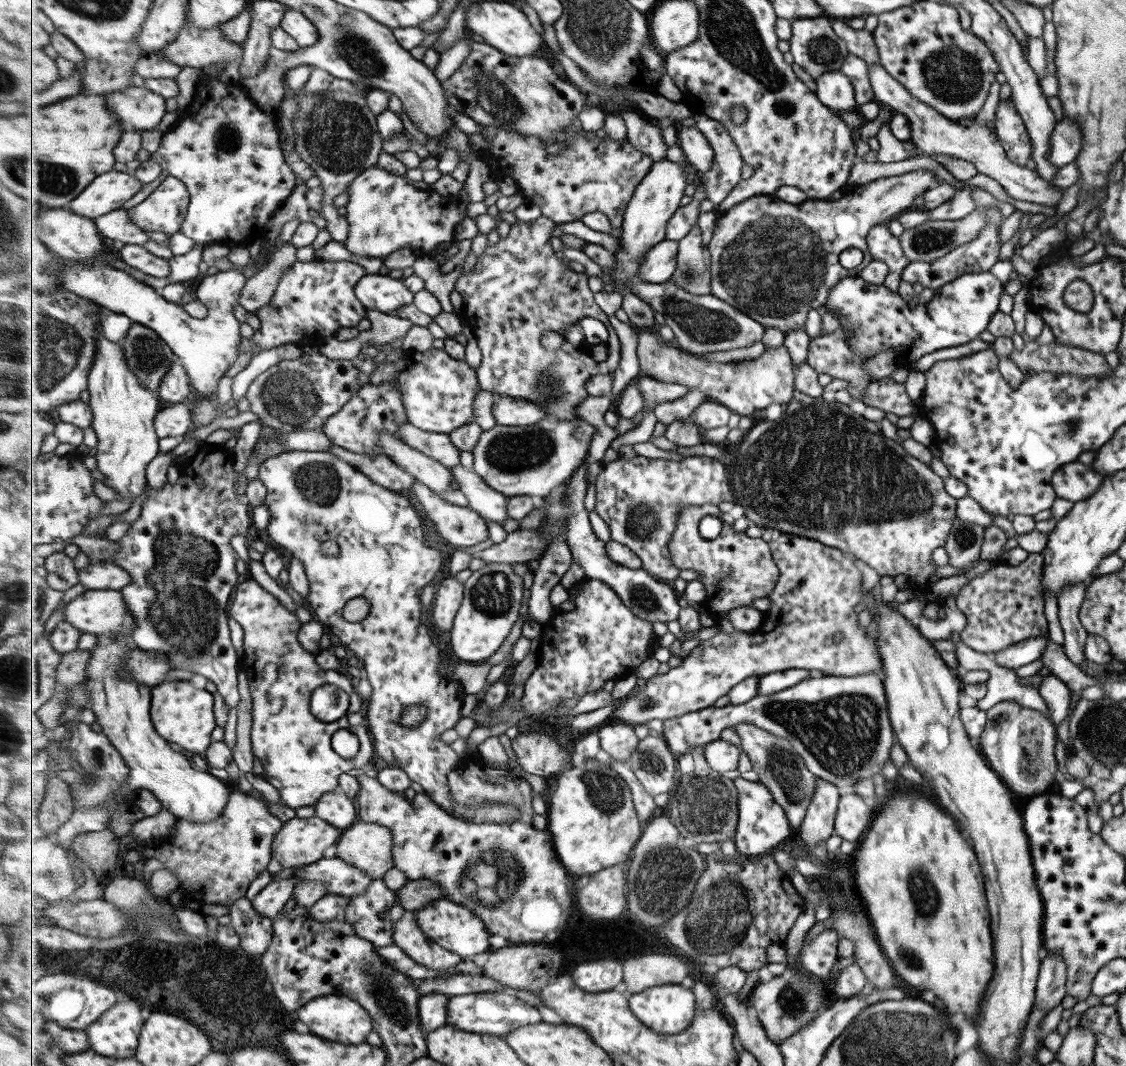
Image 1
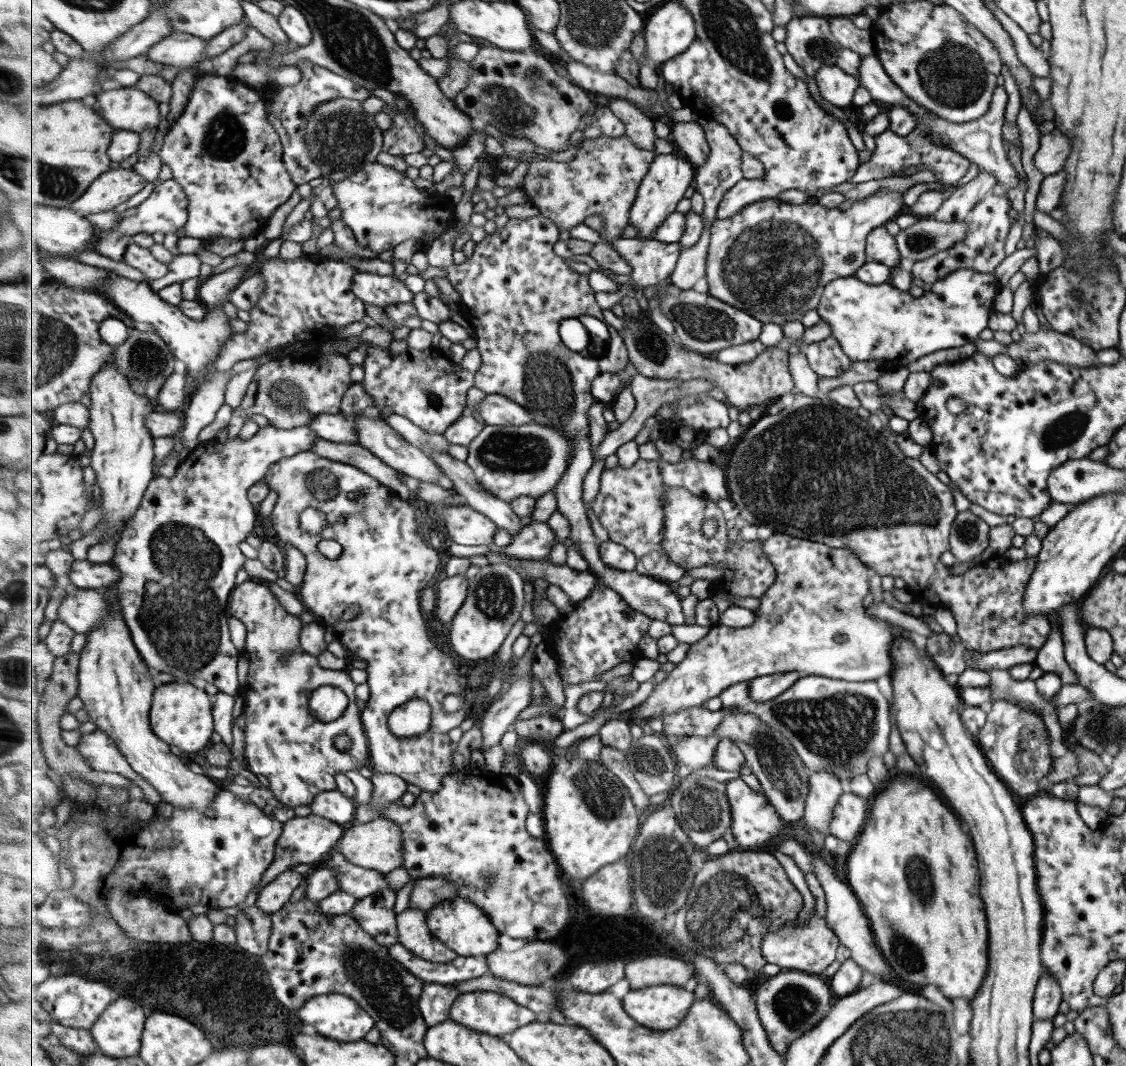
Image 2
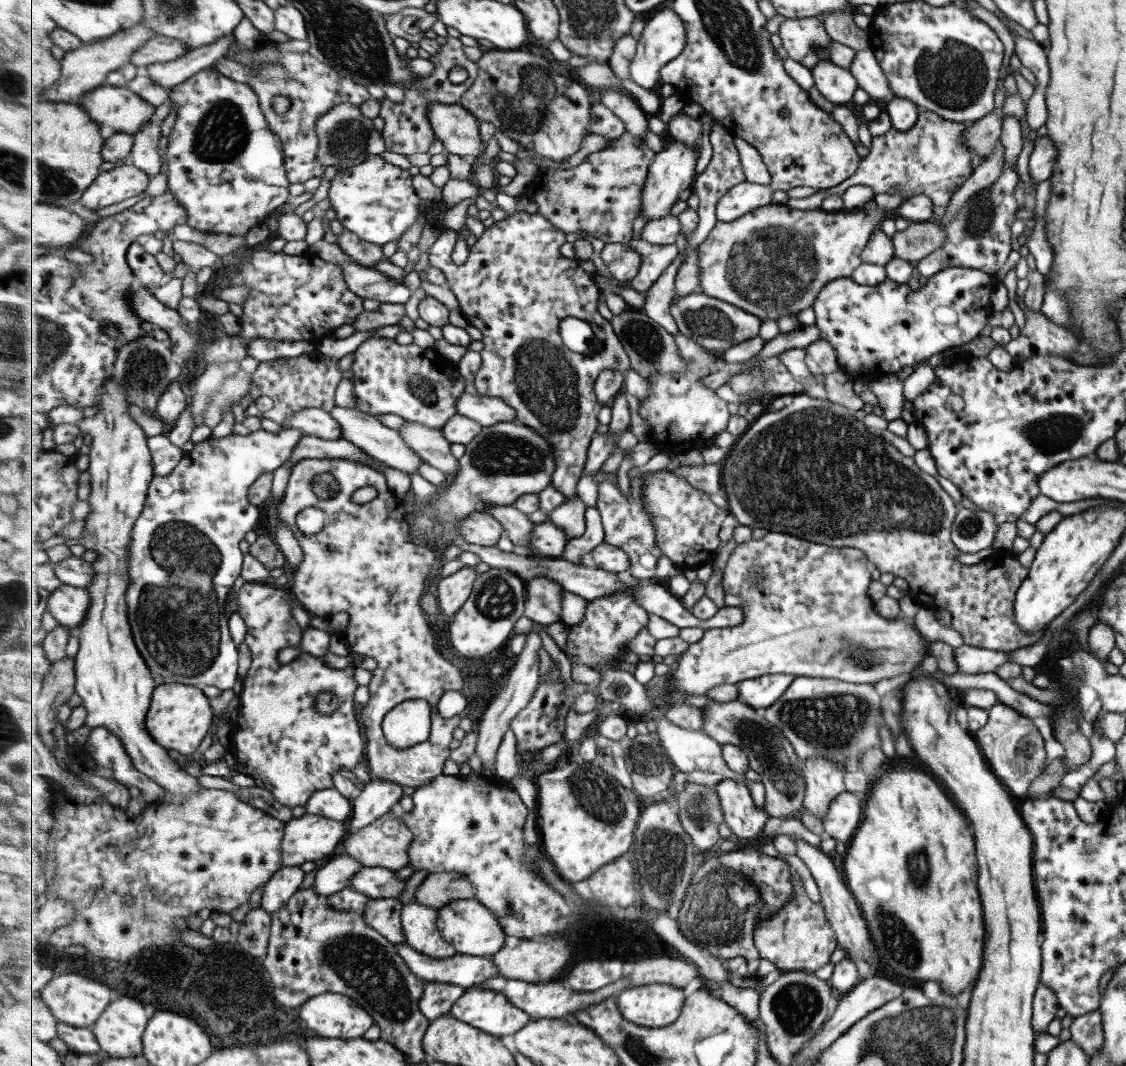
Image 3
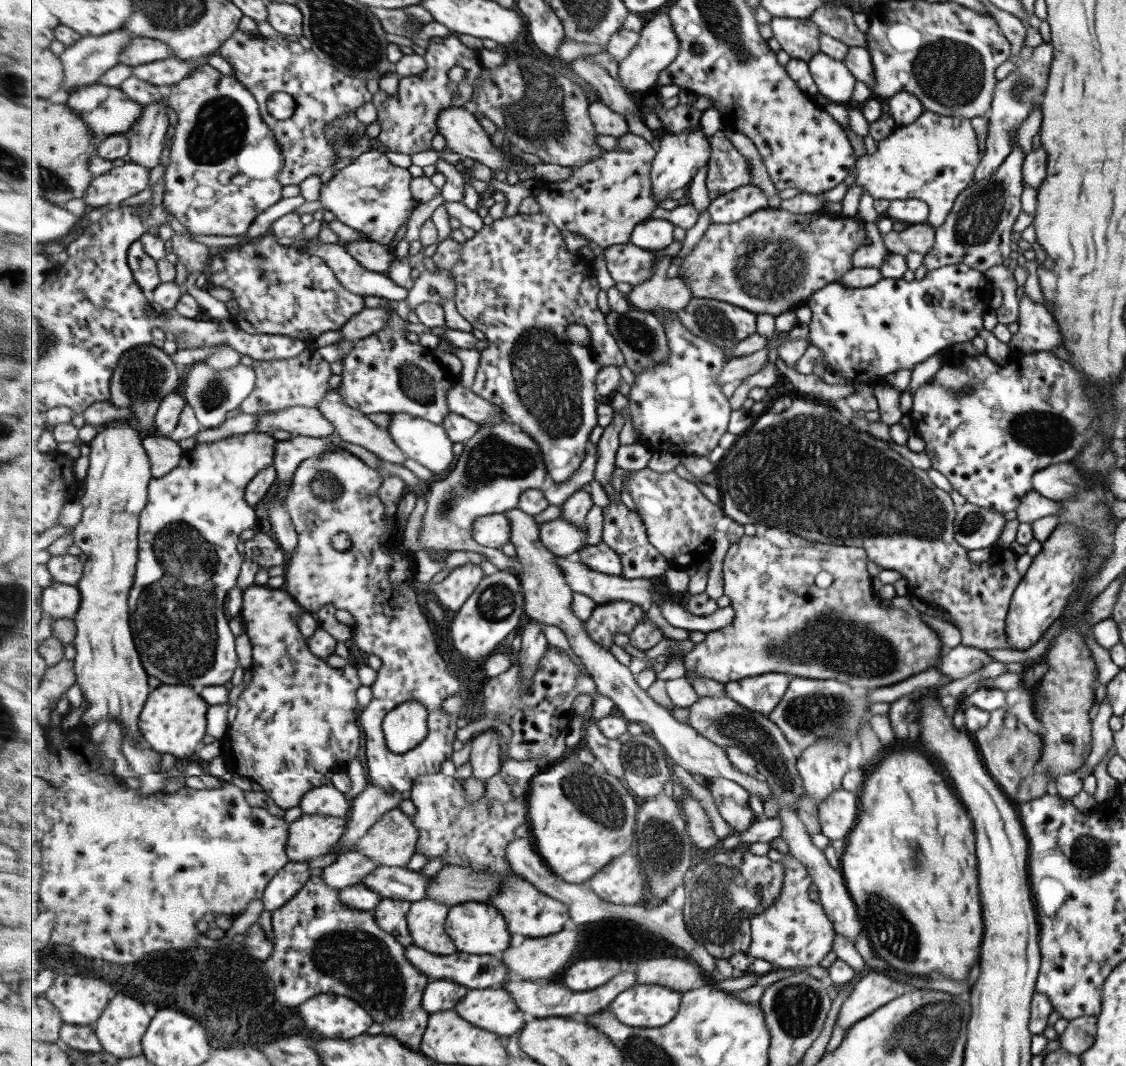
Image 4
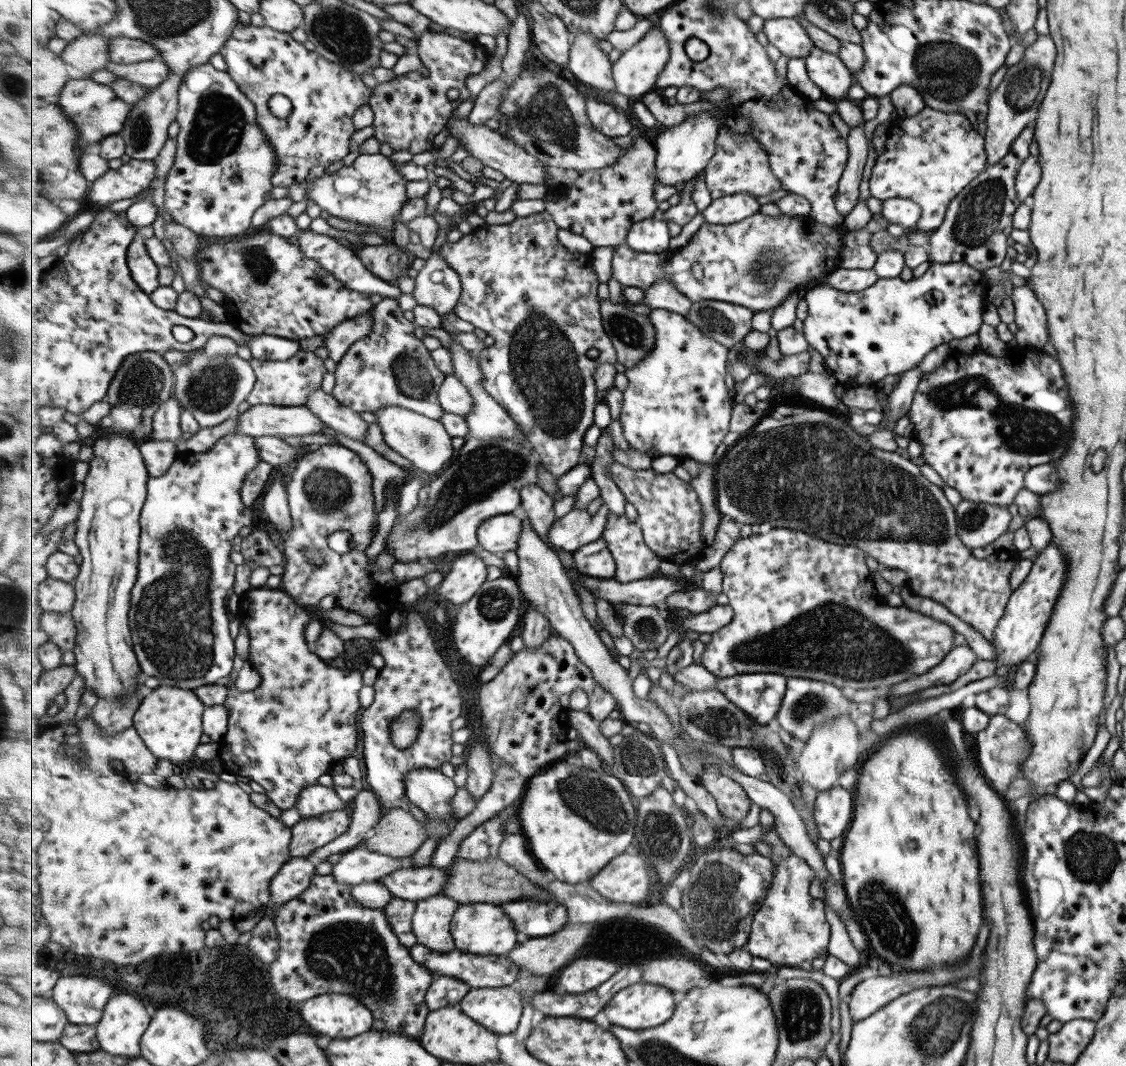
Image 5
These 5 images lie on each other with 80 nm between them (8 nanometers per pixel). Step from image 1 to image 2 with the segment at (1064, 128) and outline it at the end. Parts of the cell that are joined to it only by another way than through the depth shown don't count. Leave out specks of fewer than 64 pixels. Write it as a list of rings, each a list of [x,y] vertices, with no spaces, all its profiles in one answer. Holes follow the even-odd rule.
[[[1052,129],[1039,137],[1039,148],[1033,155],[1033,165],[1047,176],[1060,170],[1070,155],[1069,138],[1061,130]]]

